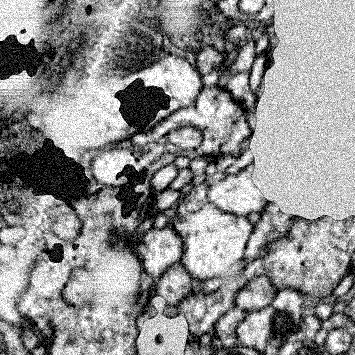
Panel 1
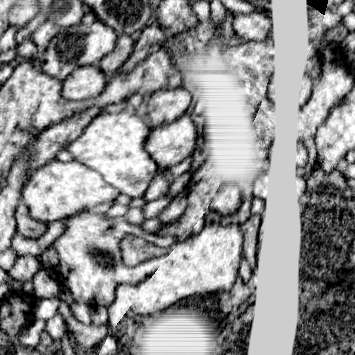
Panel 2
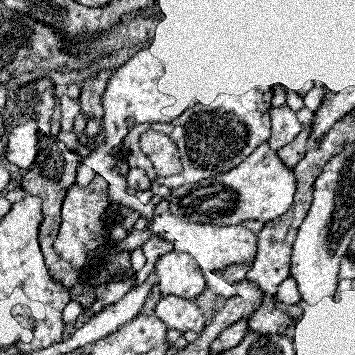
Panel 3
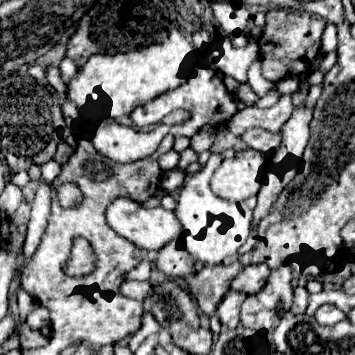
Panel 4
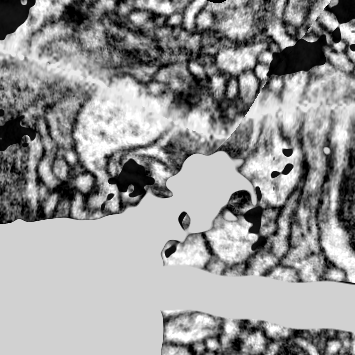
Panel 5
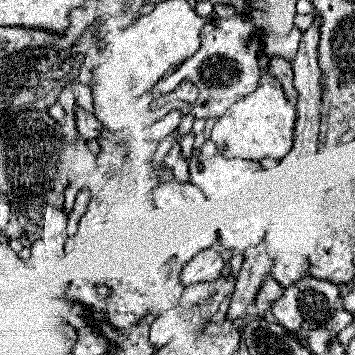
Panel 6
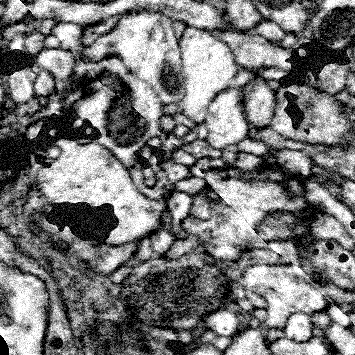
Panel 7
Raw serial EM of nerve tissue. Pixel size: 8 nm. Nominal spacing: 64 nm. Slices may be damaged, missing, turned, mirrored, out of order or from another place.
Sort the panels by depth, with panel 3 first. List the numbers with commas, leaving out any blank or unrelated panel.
3, 5, 7, 6, 2, 1, 4

